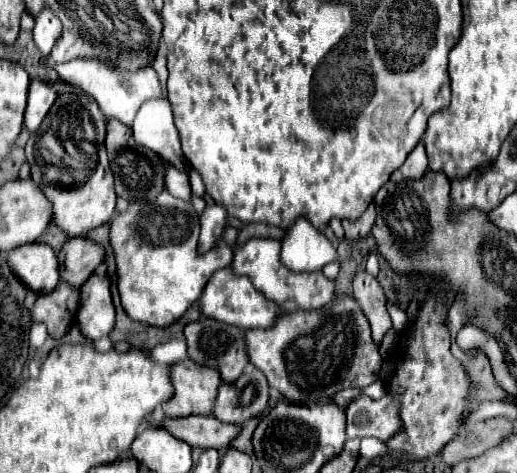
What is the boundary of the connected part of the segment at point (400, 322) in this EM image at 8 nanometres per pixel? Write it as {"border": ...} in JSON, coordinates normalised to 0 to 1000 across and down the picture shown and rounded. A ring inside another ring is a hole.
{"border":[[[754,632],[747,636],[747,653],[750,653],[750,662],[754,664],[760,693],[768,702],[778,702],[783,698],[789,683],[785,658],[770,649],[766,641],[758,641]]]}

